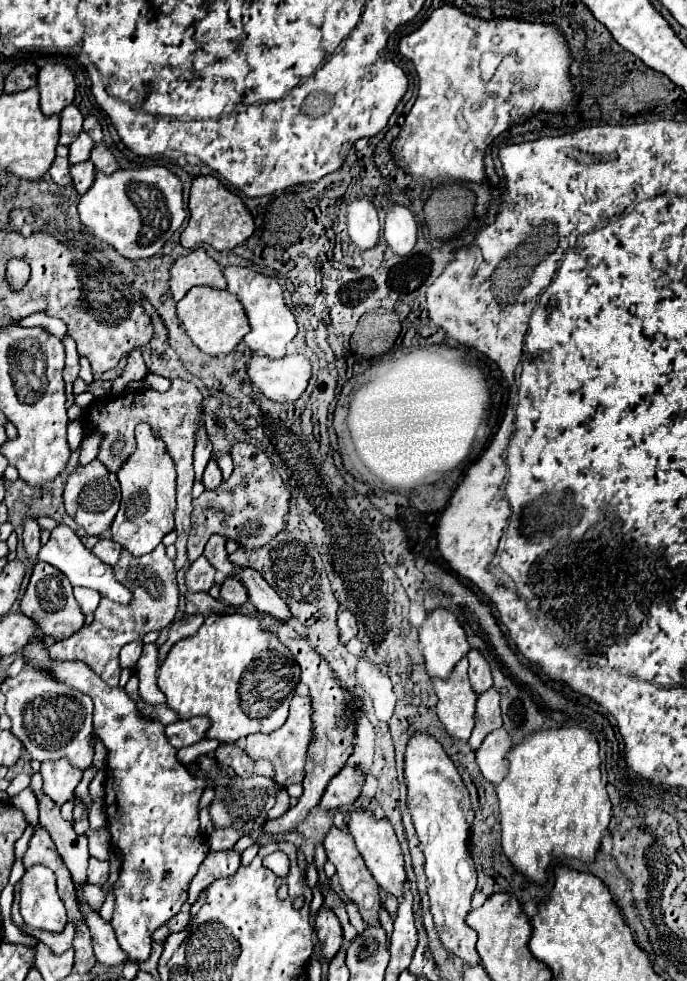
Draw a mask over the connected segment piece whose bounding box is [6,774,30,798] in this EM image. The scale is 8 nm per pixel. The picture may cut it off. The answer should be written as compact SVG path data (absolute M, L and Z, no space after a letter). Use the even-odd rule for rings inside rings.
M18 774L18 776L10 782L10 786L8 786L6 792L8 792L8 796L14 798L14 796L20 794L28 784L30 784L30 776L28 776L28 774Z

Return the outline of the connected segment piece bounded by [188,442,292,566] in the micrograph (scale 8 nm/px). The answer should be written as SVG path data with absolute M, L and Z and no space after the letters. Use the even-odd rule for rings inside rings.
M236 442L230 450L230 456L232 452L232 476L216 490L206 490L194 498L192 530L188 536L188 566L204 552L204 546L212 534L220 534L226 540L232 538L242 548L260 548L286 528L284 516L288 514L288 502L292 494L284 486L278 470L270 464L270 458L248 442Z

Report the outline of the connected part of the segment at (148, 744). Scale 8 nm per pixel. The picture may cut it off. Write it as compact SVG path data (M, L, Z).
M34 640L24 648L26 664L40 664L40 668L48 668L58 680L64 680L70 688L76 688L94 700L94 730L102 744L108 748L108 764L106 764L106 828L112 836L112 846L120 852L122 866L120 878L114 884L114 916L112 928L116 932L120 948L130 956L130 960L148 960L152 932L162 926L166 920L176 916L180 908L188 900L188 884L196 876L200 864L210 852L208 840L200 834L198 822L198 802L204 792L206 780L196 778L188 772L184 764L176 758L176 748L164 736L164 726L156 720L140 716L136 710L136 702L126 694L124 688L110 688L96 676L84 662L54 662L48 656L48 648L42 640Z

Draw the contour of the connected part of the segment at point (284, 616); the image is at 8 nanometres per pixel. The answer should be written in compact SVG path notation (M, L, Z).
M244 568L244 570L238 570L238 576L240 576L242 584L248 588L250 602L258 608L258 612L270 614L280 622L288 622L292 618L288 604L276 594L276 590L266 580L262 580L262 576L258 572Z

